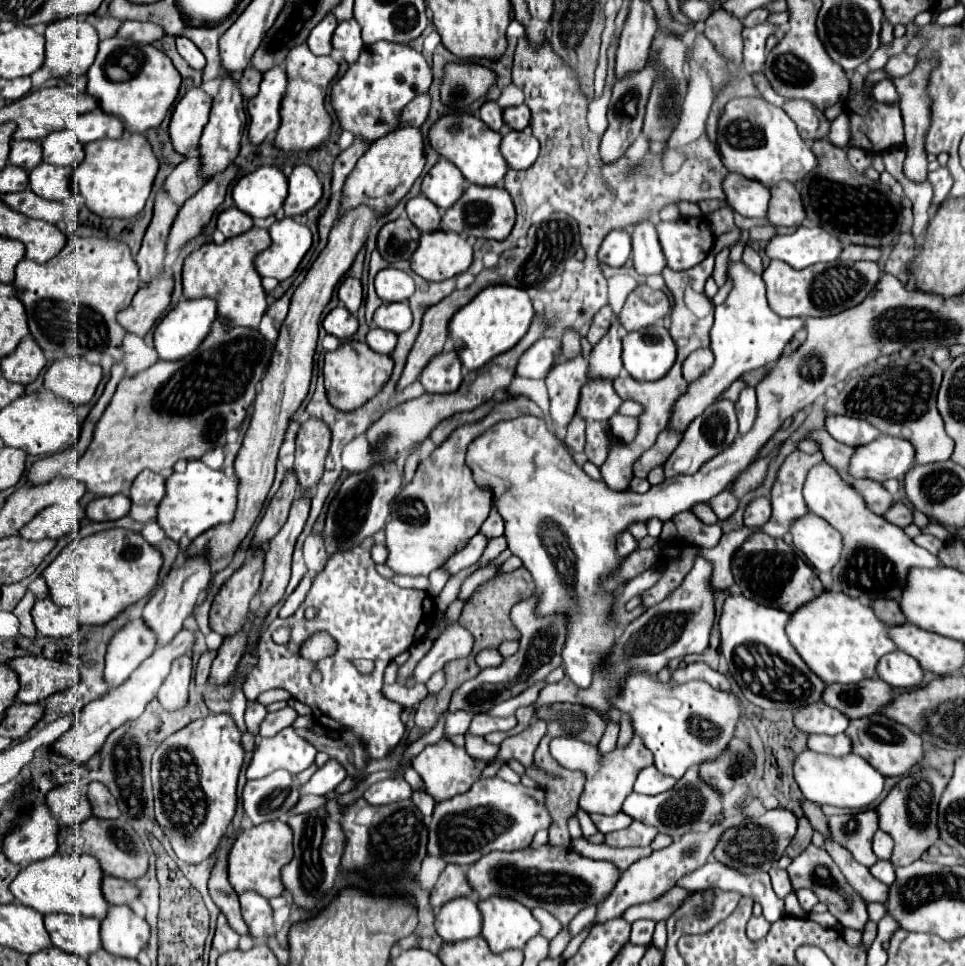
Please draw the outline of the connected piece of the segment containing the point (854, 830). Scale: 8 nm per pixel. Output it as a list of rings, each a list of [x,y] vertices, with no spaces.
[[[865,810],[857,814],[845,816],[831,816],[829,830],[831,838],[847,848],[853,858],[865,866],[873,866],[877,856],[871,850],[873,834],[879,830],[879,814],[875,810]]]

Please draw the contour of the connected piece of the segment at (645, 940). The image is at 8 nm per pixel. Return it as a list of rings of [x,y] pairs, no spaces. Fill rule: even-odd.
[[[637,920],[631,924],[631,944],[647,946],[651,944],[655,922],[653,920]]]

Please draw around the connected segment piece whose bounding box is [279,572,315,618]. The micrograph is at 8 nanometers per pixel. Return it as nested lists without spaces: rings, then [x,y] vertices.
[[[307,572],[305,574],[305,578],[301,580],[301,584],[297,586],[297,590],[285,600],[285,604],[283,604],[283,608],[279,610],[279,618],[289,618],[297,608],[299,608],[299,604],[305,600],[305,596],[307,596],[307,592],[309,592],[309,586],[311,586],[311,580],[315,578],[315,572]]]

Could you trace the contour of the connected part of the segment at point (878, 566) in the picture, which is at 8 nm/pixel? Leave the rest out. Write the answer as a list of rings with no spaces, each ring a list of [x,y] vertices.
[[[825,460],[815,464],[807,474],[803,486],[803,498],[813,514],[823,516],[843,536],[841,558],[831,570],[831,578],[835,588],[847,596],[859,598],[863,602],[869,602],[873,598],[899,600],[909,568],[913,566],[935,568],[939,564],[939,560],[925,548],[917,546],[903,532],[903,528],[871,512],[863,496],[855,490],[855,486],[845,482],[839,476],[839,472],[833,466],[829,466]]]

